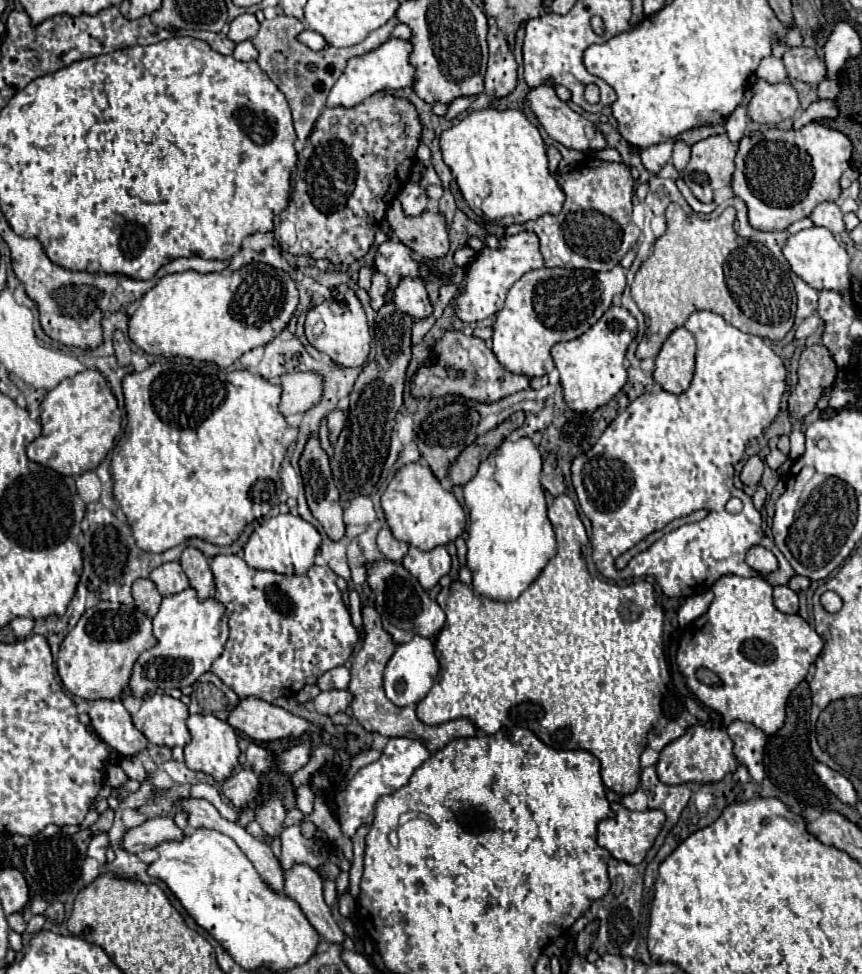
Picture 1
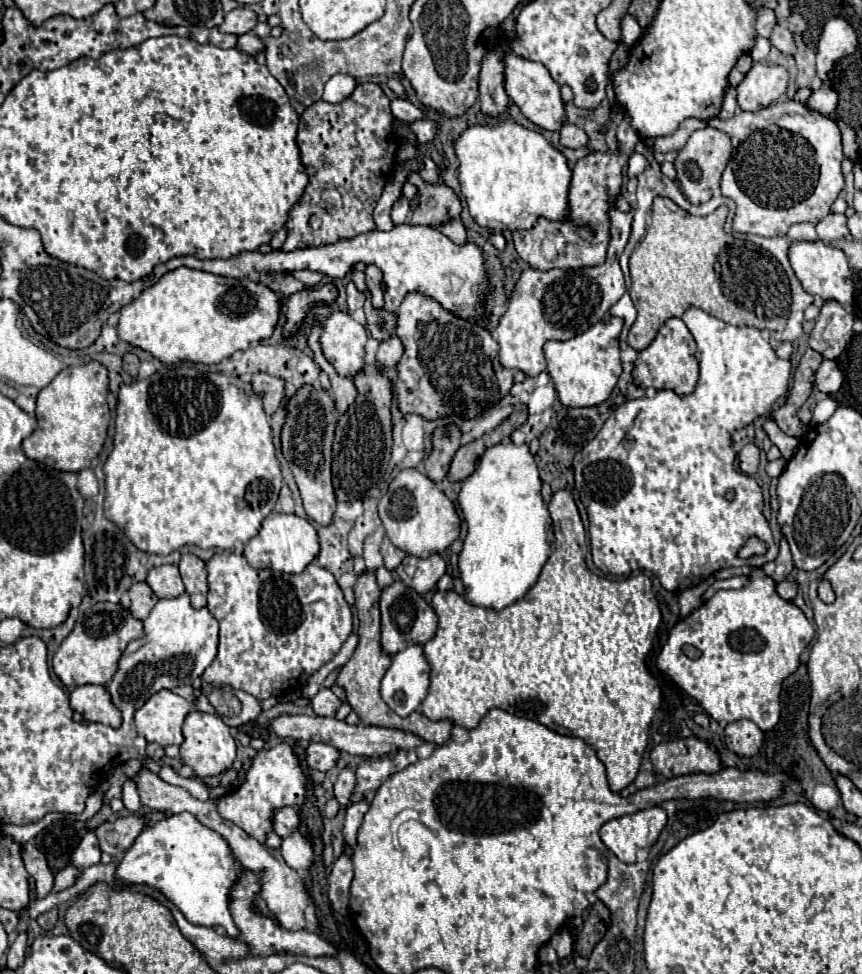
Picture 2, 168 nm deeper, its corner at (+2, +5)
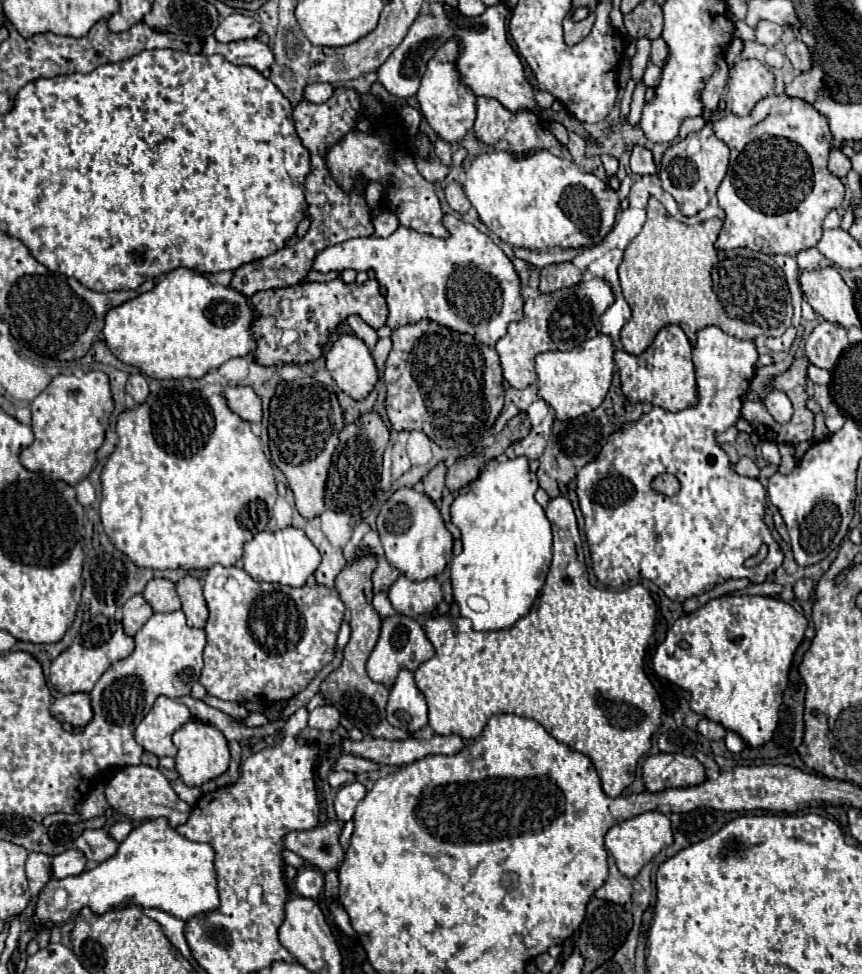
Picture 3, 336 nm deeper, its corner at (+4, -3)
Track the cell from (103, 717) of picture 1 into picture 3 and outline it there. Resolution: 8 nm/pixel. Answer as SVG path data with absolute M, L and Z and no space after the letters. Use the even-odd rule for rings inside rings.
M70 693L56 697L50 707L50 713L60 723L70 723L72 727L84 727L90 723L92 717L90 697L86 693Z

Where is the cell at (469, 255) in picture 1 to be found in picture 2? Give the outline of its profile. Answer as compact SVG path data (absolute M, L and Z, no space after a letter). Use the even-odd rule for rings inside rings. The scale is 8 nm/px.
M454 219L454 221L448 221L446 225L438 227L448 239L452 239L456 245L466 245L468 243L468 235L466 235L466 229L464 225L460 223L460 219Z

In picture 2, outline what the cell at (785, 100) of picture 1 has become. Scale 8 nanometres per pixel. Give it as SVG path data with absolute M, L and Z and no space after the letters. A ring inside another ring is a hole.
M754 63L744 81L736 87L742 111L760 111L780 101L788 89L788 71L780 65Z

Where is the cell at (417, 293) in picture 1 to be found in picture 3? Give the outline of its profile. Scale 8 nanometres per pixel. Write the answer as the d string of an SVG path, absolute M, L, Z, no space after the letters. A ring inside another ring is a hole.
M420 321L420 323L414 323L414 325L404 325L404 327L398 327L392 333L392 351L390 351L390 355L388 355L386 363L384 363L384 383L386 383L386 389L388 389L388 395L386 395L386 413L388 413L388 419L390 419L392 427L396 431L422 431L426 437L430 437L436 445L440 445L444 449L448 449L448 447L464 447L464 445L480 441L482 435L494 425L494 421L500 415L502 405L504 405L502 369L500 369L498 353L492 351L488 345L478 343L474 337L454 333L452 329L446 329L446 327L442 327L442 325L434 323L434 321Z

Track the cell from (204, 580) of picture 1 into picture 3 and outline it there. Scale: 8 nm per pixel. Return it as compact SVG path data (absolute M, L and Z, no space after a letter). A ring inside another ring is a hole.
M186 575L184 579L178 581L176 589L180 595L182 611L188 619L188 625L204 629L204 625L208 621L208 609L206 609L206 601L202 595L202 583L198 579Z

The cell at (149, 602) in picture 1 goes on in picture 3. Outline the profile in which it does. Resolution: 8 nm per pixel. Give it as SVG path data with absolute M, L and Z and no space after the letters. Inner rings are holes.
M134 595L130 601L124 603L122 607L124 617L122 617L122 627L126 635L134 635L150 617L152 617L152 607L146 603L146 599L142 595Z

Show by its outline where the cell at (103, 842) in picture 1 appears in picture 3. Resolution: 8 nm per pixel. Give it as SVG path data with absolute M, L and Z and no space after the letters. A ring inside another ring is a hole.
M70 849L52 857L52 863L50 863L50 875L54 879L64 879L68 875L82 873L84 869L86 869L86 857L82 857L82 853L78 853L76 849Z

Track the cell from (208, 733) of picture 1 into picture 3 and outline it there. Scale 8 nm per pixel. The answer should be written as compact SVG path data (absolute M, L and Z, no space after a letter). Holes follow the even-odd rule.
M188 721L184 727L180 727L174 737L172 737L174 745L178 747L178 755L176 755L176 771L180 775L180 779L188 785L188 787L200 787L206 781L212 781L216 777L220 777L222 773L226 773L228 763L230 763L230 751L228 751L228 741L226 737L212 725L202 723L202 721Z

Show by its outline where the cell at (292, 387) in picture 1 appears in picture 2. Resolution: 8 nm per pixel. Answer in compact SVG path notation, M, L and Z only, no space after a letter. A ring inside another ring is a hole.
M256 373L250 383L252 383L252 387L254 387L256 391L266 393L266 395L264 395L264 411L266 411L268 415L272 415L272 413L280 407L280 403L284 401L286 381L280 379L280 377L272 377L272 375L268 375L268 373Z

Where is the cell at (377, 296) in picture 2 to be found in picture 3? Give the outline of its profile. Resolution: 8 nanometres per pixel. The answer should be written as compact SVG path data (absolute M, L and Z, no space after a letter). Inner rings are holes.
M340 277L332 279L328 283L314 283L314 281L302 281L292 287L280 287L280 289L268 289L262 293L256 293L250 299L250 307L254 311L252 321L252 337L256 341L254 359L258 365L290 365L290 363L314 363L320 359L324 345L328 343L328 337L332 331L344 323L350 315L362 317L372 329L380 329L386 323L388 307L386 299L380 293L380 285L376 279L368 279L366 283L350 283L346 285ZM296 329L298 339L292 345L282 345L284 331Z

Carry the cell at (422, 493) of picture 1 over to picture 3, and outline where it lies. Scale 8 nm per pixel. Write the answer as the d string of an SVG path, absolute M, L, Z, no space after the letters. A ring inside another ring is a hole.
M398 489L378 513L378 533L388 563L410 581L424 581L444 571L452 559L452 535L444 527L440 511L424 493L414 489Z

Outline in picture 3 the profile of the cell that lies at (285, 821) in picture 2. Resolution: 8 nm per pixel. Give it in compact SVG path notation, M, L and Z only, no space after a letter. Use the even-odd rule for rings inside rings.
M328 823L310 831L294 831L286 835L286 849L300 855L304 861L326 873L340 869L344 863L344 847L340 845L340 825Z

